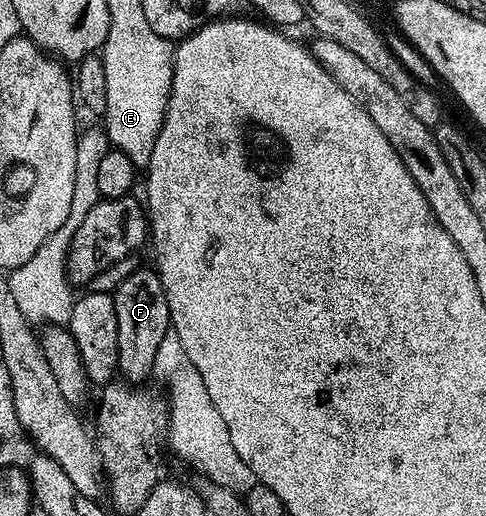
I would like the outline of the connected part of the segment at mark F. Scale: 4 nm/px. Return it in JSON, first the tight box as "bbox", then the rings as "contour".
{"bbox":[114,268,171,384],"contour":[[[139,268],[133,270],[114,291],[116,304],[116,328],[118,329],[118,374],[127,383],[142,384],[153,375],[156,364],[156,351],[160,349],[160,340],[171,333],[170,309],[157,269]]]}

